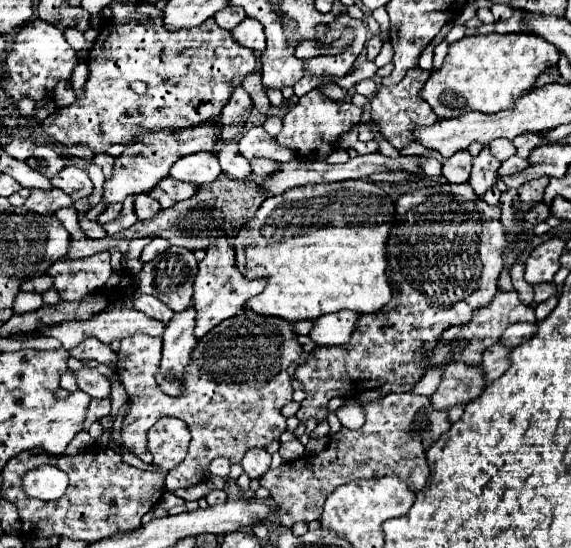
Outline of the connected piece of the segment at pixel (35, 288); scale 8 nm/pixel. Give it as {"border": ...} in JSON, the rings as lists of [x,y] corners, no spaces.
{"border":[[[42,275],[42,277],[36,277],[36,279],[28,279],[26,285],[22,285],[22,291],[32,291],[32,293],[44,293],[48,289],[54,287],[54,281],[50,281],[50,277]]]}

